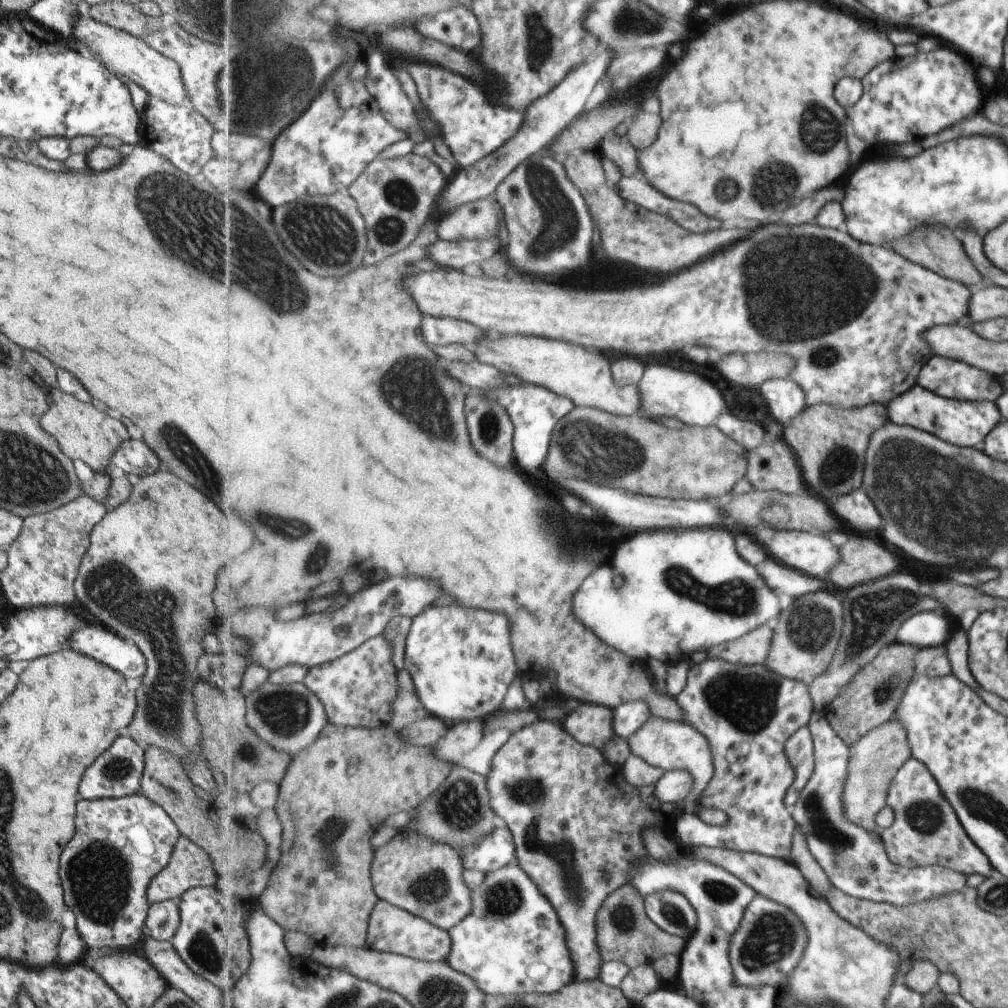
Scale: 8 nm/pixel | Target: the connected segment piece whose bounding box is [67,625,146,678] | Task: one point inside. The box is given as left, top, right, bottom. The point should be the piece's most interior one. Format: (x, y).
(101, 644)

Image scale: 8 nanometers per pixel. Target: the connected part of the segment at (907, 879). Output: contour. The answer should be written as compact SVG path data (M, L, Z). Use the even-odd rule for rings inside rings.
M814 711L814 716L808 727L813 735L816 765L810 781L807 782L797 804L794 804L792 808L793 818L805 834L808 850L833 886L852 897L875 902L888 902L895 906L910 905L911 902L929 902L929 900L934 900L935 897L946 896L947 893L961 890L966 884L967 876L937 865L912 869L899 866L888 858L886 845L881 834L871 833L866 830L866 827L859 827L846 818L846 778L850 777L851 770L850 748L835 732L823 713Z

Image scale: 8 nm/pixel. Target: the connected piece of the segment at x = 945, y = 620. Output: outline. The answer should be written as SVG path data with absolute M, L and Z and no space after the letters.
M933 611L914 613L906 618L898 628L896 638L900 643L915 645L917 648L944 645L950 637L955 620L947 614Z

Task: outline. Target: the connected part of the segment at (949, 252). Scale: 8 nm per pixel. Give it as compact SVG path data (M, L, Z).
M923 226L923 230L915 230L915 234L907 234L907 238L893 240L891 248L912 263L926 267L927 270L934 271L935 274L945 276L947 279L964 283L967 287L974 286L982 278L981 272L970 261L969 255L964 253L957 234L945 226Z

